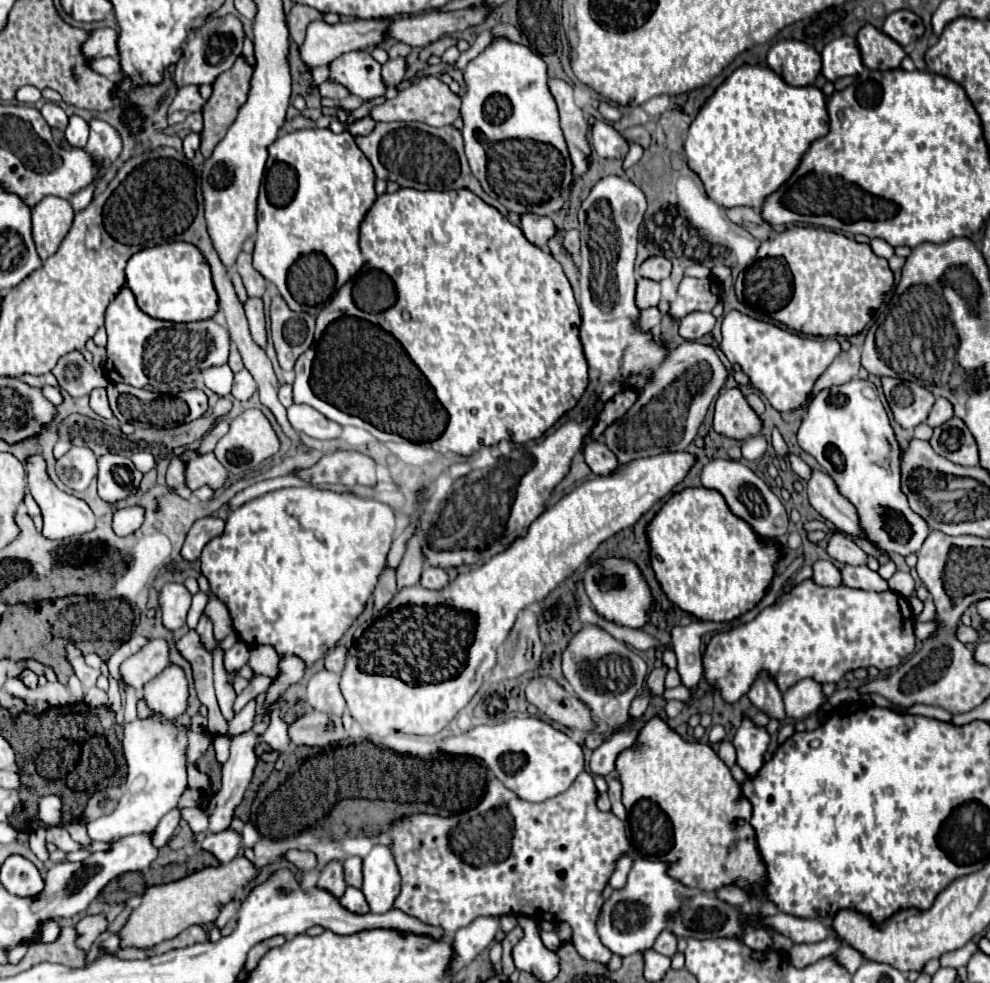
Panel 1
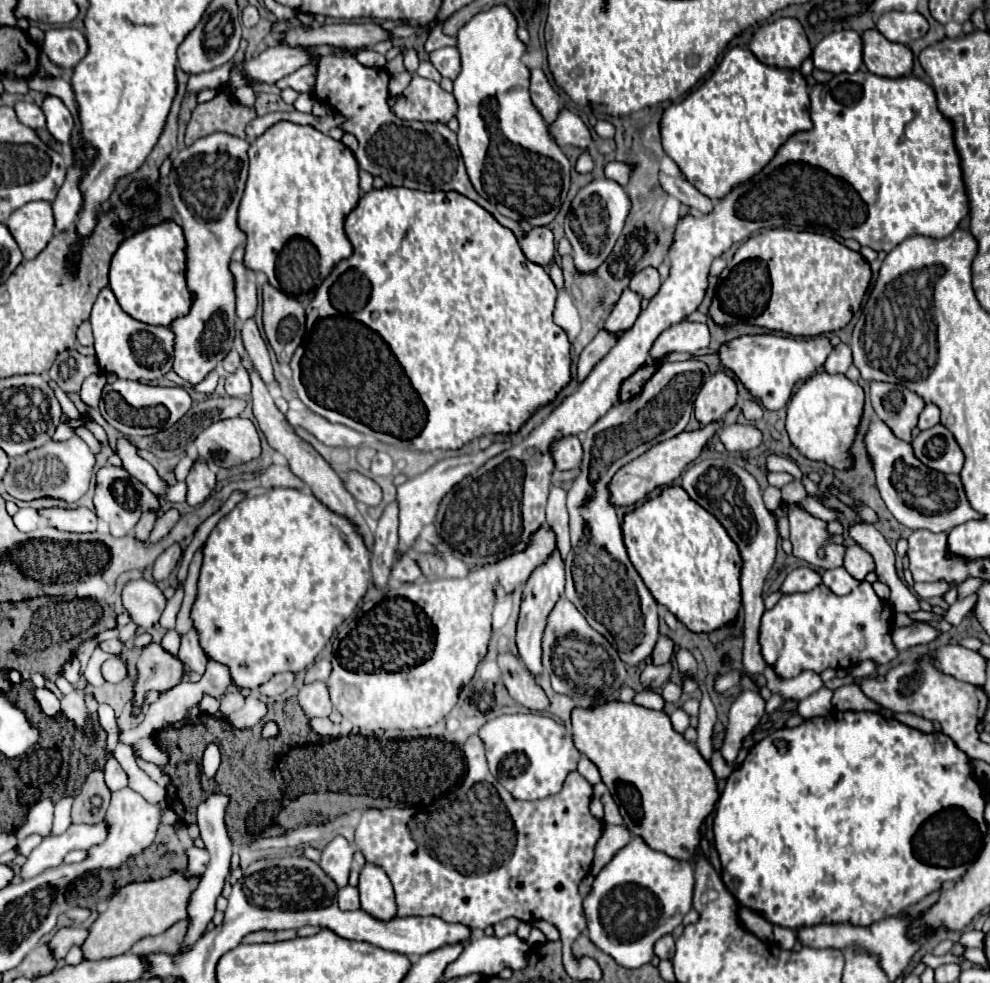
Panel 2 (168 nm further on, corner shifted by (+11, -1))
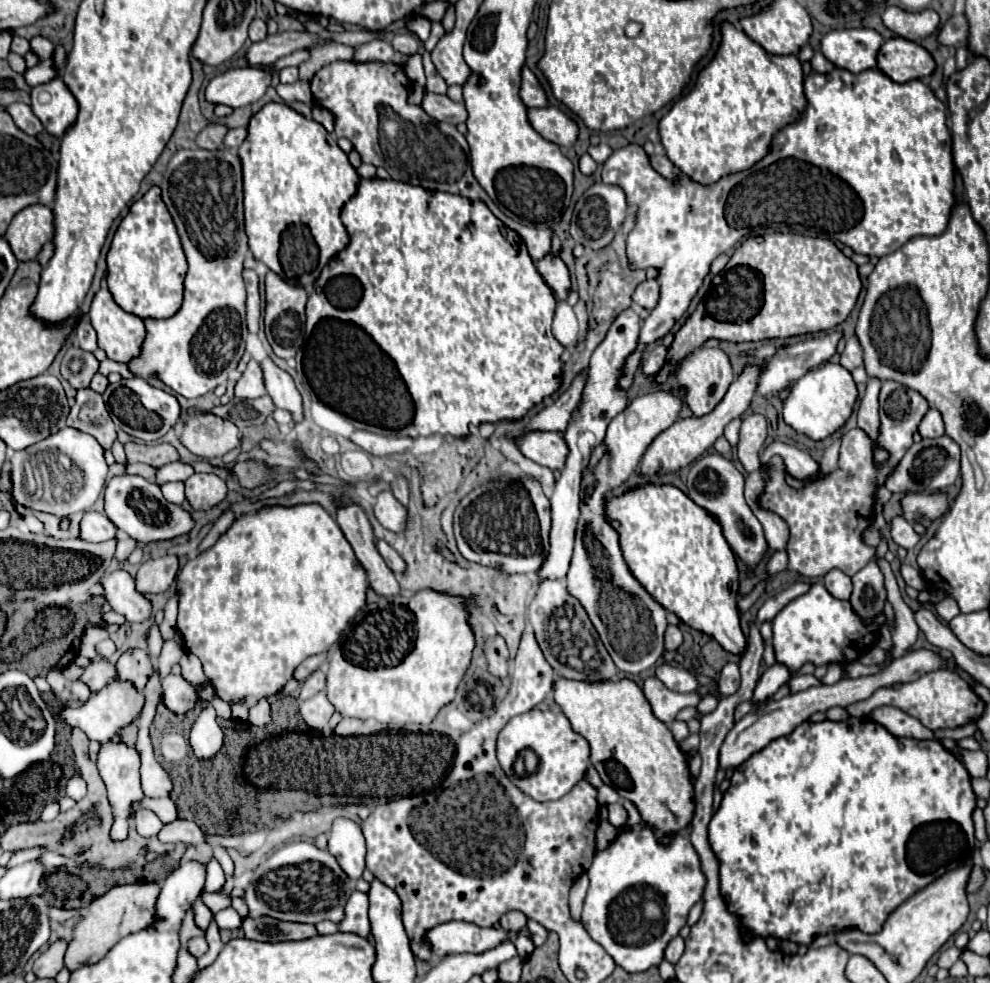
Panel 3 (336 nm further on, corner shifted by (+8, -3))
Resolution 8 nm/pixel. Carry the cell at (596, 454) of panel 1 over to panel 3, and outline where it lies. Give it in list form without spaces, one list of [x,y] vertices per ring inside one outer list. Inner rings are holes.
[[[521,431],[521,433],[515,433],[511,435],[513,443],[519,447],[519,451],[539,463],[539,465],[545,465],[549,469],[563,469],[565,465],[565,459],[567,459],[567,445],[563,441],[563,437],[559,437],[557,433],[553,431]]]

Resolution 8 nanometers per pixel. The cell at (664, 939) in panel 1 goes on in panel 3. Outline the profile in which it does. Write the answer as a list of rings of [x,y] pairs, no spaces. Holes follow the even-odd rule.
[[[675,937],[675,939],[667,945],[667,949],[665,949],[665,959],[675,965],[675,963],[679,961],[679,957],[683,955],[683,949],[685,949],[683,937]]]

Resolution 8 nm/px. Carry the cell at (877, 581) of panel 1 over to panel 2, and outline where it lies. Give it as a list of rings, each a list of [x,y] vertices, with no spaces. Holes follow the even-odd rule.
[[[836,567],[836,569],[828,569],[824,575],[822,575],[822,581],[824,585],[834,591],[836,595],[846,595],[850,593],[854,587],[860,585],[858,579],[852,579],[852,575],[848,575],[848,571],[844,567]]]

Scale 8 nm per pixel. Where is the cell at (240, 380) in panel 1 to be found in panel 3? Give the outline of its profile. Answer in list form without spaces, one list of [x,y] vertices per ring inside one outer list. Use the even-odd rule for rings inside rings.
[[[251,359],[243,377],[235,385],[235,397],[237,399],[257,399],[261,395],[265,395],[263,371],[261,371],[261,365]]]

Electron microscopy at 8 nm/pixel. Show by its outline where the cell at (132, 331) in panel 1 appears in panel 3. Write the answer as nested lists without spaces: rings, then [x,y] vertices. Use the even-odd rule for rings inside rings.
[[[101,285],[101,289],[95,293],[95,297],[91,301],[91,309],[89,309],[89,319],[91,319],[93,329],[97,331],[97,343],[99,343],[99,347],[107,353],[109,359],[127,363],[131,357],[135,357],[139,353],[139,347],[143,343],[143,337],[145,337],[143,319],[139,319],[137,315],[131,315],[131,313],[123,311],[115,303],[115,299],[111,297],[107,285]]]

